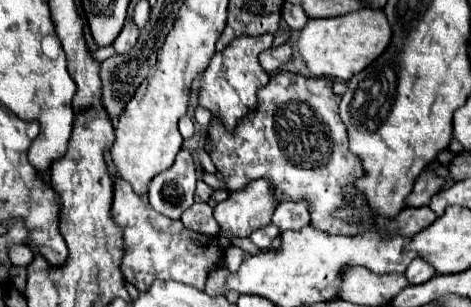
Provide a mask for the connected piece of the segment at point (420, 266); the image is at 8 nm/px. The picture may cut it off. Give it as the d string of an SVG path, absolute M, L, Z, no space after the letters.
M414 258L412 264L408 266L406 270L406 278L410 282L410 286L416 286L416 284L422 284L422 282L428 282L436 272L430 268L430 264L424 264L420 258Z

